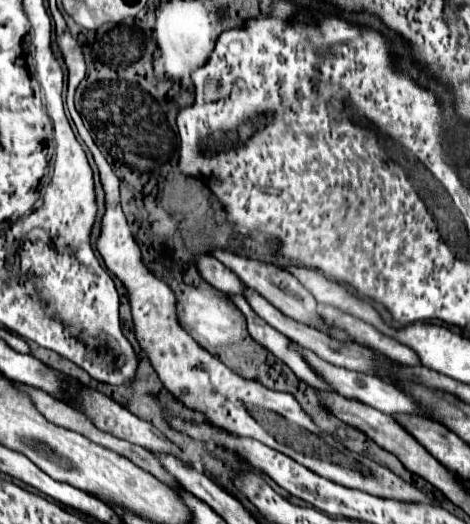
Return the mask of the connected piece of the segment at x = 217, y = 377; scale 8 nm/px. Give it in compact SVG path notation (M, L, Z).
M86 139L88 149L94 155L98 165L100 183L104 189L106 211L100 223L100 235L96 239L96 249L100 251L106 267L126 285L130 303L132 303L132 317L136 325L136 337L140 347L148 353L152 367L156 369L162 383L174 393L186 407L194 411L206 413L206 417L234 435L252 437L288 457L302 463L310 471L324 475L324 479L332 479L348 489L358 489L370 495L380 495L382 499L400 499L406 503L428 503L438 505L436 501L428 499L418 487L406 483L402 477L394 475L390 469L374 463L372 459L350 451L344 447L336 437L322 431L312 423L310 415L292 399L288 393L272 391L262 387L256 381L242 379L240 375L232 373L224 363L204 351L176 321L176 301L172 289L156 279L142 263L140 249L128 229L126 217L120 207L120 193L118 193L118 177L114 169L106 163L104 155L98 151L94 141Z

